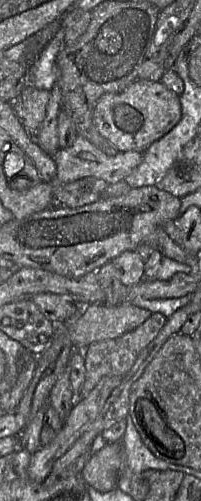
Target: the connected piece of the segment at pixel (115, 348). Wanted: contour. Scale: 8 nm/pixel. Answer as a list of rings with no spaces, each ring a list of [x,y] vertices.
[[[151,313],[150,317],[135,329],[117,338],[95,341],[87,346],[83,351],[85,380],[80,396],[82,398],[88,396],[99,381],[105,377],[125,376],[135,364],[137,356],[157,336],[166,321],[167,318],[163,314]]]

